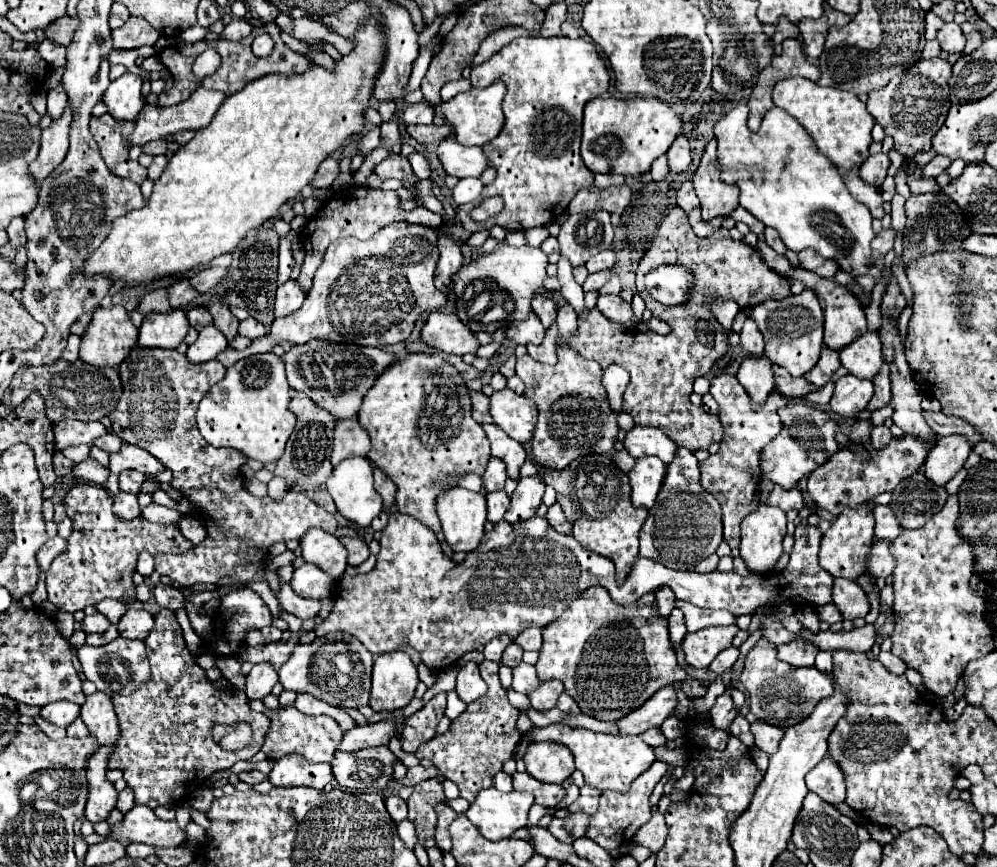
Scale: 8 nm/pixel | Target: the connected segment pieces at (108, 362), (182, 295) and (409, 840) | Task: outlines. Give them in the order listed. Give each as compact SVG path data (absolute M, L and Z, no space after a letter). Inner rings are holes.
M121 305L97 307L89 327L85 329L79 345L79 359L93 367L119 367L119 363L137 345L137 327L131 323L129 313Z
M187 279L175 281L167 291L169 291L169 303L171 303L171 307L187 305L187 303L195 301L195 297L197 297L197 291L189 285Z
M405 819L405 821L401 821L401 823L397 825L397 829L399 829L399 837L401 837L401 841L405 843L405 847L409 847L409 849L413 851L413 849L415 849L415 843L417 843L417 835L415 835L413 823L411 823L409 819Z

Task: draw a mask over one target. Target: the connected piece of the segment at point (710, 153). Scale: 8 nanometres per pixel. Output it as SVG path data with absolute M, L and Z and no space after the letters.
M711 139L699 163L699 169L693 175L693 187L701 201L703 221L715 217L727 217L739 207L737 185L721 183L719 165L717 165L717 141Z

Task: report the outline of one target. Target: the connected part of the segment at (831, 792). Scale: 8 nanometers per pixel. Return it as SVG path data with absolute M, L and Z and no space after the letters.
M825 757L815 769L811 769L805 775L805 781L809 791L817 793L823 801L831 805L845 801L845 777L831 757Z

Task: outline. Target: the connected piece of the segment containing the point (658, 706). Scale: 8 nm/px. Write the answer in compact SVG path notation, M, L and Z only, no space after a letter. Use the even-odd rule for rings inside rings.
M681 683L661 689L657 695L653 695L653 699L649 699L649 703L645 703L645 707L639 707L633 711L633 715L625 715L625 719L615 721L619 735L639 735L651 727L659 727L673 713L677 705L675 689L679 687Z

